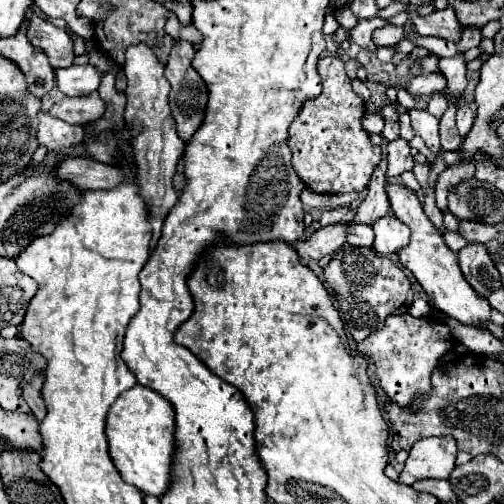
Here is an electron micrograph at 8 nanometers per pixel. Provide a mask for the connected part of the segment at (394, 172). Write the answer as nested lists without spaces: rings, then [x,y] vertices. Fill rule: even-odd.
[[[398,138],[394,142],[388,142],[386,144],[386,162],[388,162],[388,170],[386,170],[386,176],[388,178],[394,178],[394,176],[400,176],[402,172],[406,170],[412,170],[414,166],[414,158],[410,154],[410,146],[406,140]]]

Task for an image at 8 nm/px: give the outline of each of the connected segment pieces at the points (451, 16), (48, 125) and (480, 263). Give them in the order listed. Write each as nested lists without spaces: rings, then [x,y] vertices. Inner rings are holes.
[[[452,8],[432,12],[430,16],[416,16],[410,22],[414,24],[416,32],[422,36],[438,36],[438,38],[446,38],[450,42],[458,42],[460,34],[462,34],[462,26]]]
[[[40,112],[38,116],[38,144],[46,146],[50,152],[58,154],[68,154],[76,144],[82,142],[84,138],[84,126],[68,124],[62,122],[46,112]]]
[[[468,244],[458,252],[458,266],[466,278],[466,282],[480,294],[488,298],[494,290],[502,288],[500,274],[492,264],[486,248],[482,244]]]

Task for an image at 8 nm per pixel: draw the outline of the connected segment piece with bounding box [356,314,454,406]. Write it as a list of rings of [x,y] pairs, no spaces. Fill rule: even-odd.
[[[410,314],[388,316],[384,328],[372,332],[372,336],[362,340],[356,348],[374,364],[374,374],[386,396],[400,406],[410,406],[414,396],[430,392],[430,374],[436,366],[436,360],[454,346],[451,334],[446,335],[448,328],[446,324],[432,322],[428,318],[412,318]],[[438,333],[449,339],[438,340]]]

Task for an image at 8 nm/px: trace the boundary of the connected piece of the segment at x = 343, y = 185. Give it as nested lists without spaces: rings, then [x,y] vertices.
[[[336,56],[320,58],[318,74],[322,78],[322,94],[306,102],[290,126],[288,144],[292,150],[292,166],[314,192],[360,192],[370,182],[382,148],[370,142],[368,132],[360,124],[366,112],[364,100],[352,90],[344,62]]]

